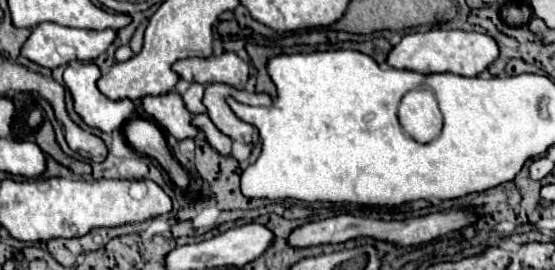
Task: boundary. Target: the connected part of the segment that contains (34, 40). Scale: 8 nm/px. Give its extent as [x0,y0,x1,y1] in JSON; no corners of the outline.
[21,23,117,69]

